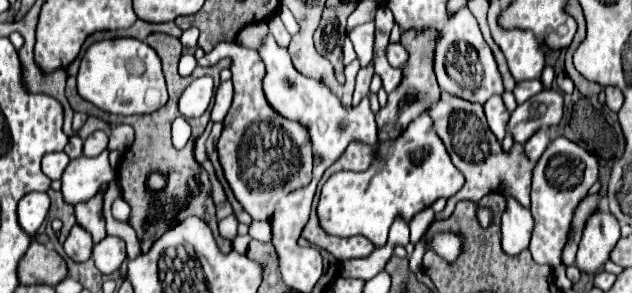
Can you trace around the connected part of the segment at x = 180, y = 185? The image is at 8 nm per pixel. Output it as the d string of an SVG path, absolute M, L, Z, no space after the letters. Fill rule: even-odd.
M150 34L144 42L162 60L162 68L164 68L164 76L166 76L166 84L168 84L168 92L170 92L170 100L162 108L158 108L152 114L140 114L140 116L116 116L116 114L100 112L92 104L88 104L86 100L82 100L78 96L78 92L76 92L76 78L68 78L68 86L66 86L68 102L70 102L72 110L76 110L76 112L84 112L88 116L96 116L96 118L108 122L110 126L130 124L134 128L134 132L136 132L136 140L124 152L124 158L122 158L122 162L118 166L118 174L116 176L118 176L118 184L120 184L120 190L122 190L122 198L126 198L126 202L130 206L128 224L136 230L138 240L140 240L140 246L142 246L142 252L148 252L150 246L154 244L154 240L160 238L160 234L164 234L170 226L174 226L176 222L184 220L186 216L198 216L198 218L202 218L210 226L210 230L214 234L214 240L216 240L220 252L230 252L232 250L232 242L226 240L226 238L222 238L220 232L218 232L218 220L214 216L214 204L212 204L212 198L210 198L208 174L192 158L192 144L204 132L210 116L188 120L188 124L192 126L192 140L182 150L176 150L172 146L172 140L170 140L170 124L172 124L172 120L176 116L180 116L180 112L178 112L178 98L184 92L184 88L190 82L194 82L196 78L200 78L200 76L212 76L214 80L220 80L218 74L220 74L222 68L228 68L230 66L230 60L222 60L216 68L196 68L190 76L180 76L178 74L178 60L180 60L180 54L182 54L182 44L180 44L178 38L172 38L168 34ZM154 172L160 172L160 174L166 176L166 188L160 190L160 192L150 190L148 184L146 184L148 176L154 174Z

